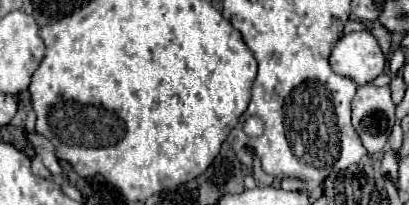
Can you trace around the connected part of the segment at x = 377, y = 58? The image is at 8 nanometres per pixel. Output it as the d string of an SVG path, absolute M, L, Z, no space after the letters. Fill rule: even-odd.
M354 31L336 41L330 65L338 75L350 77L358 85L364 85L384 71L386 59L370 31Z

